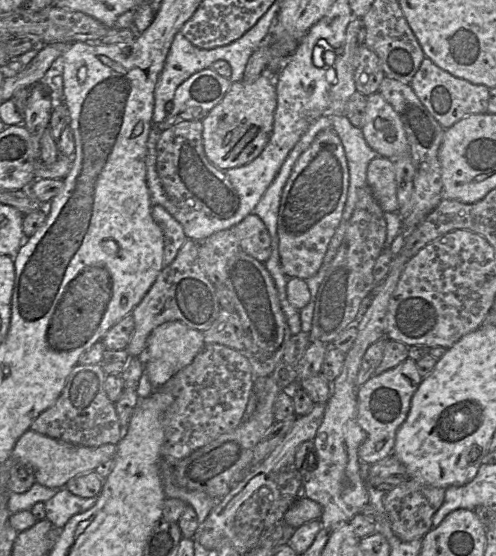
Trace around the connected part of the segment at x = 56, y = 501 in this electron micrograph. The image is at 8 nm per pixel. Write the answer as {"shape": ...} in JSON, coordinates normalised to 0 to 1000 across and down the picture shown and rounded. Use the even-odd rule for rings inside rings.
{"shape":[[[129,874],[105,896],[91,903],[91,932],[109,948],[125,951],[147,926],[173,919],[192,906],[194,899],[196,890],[165,896],[145,888]]]}

